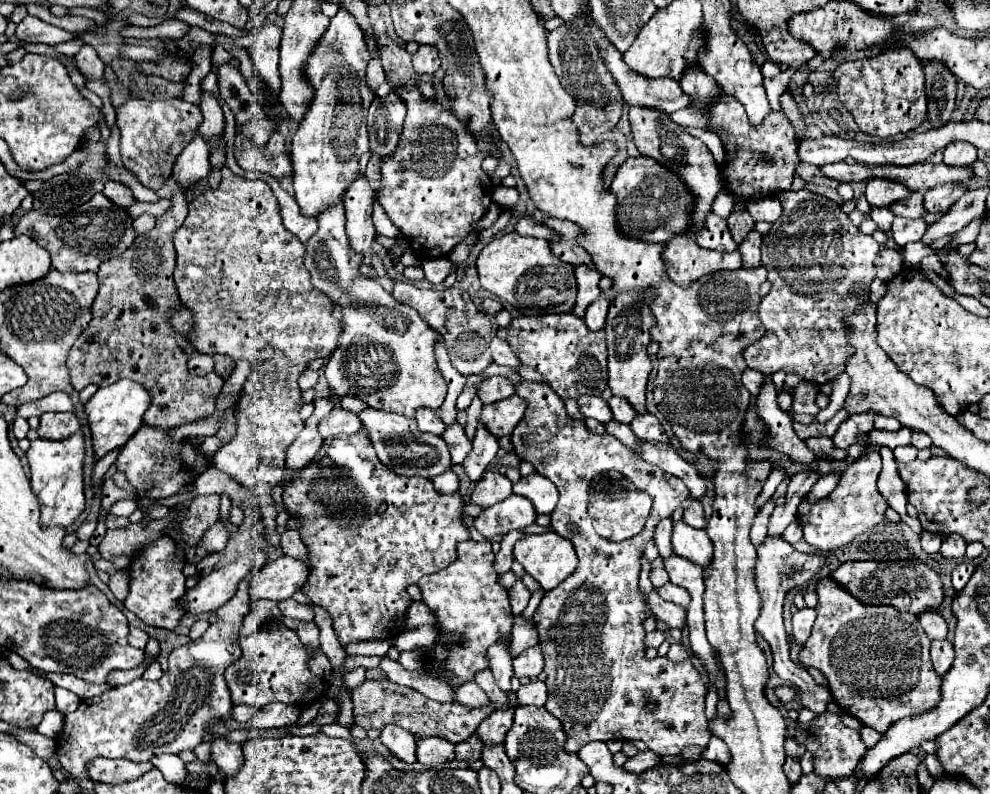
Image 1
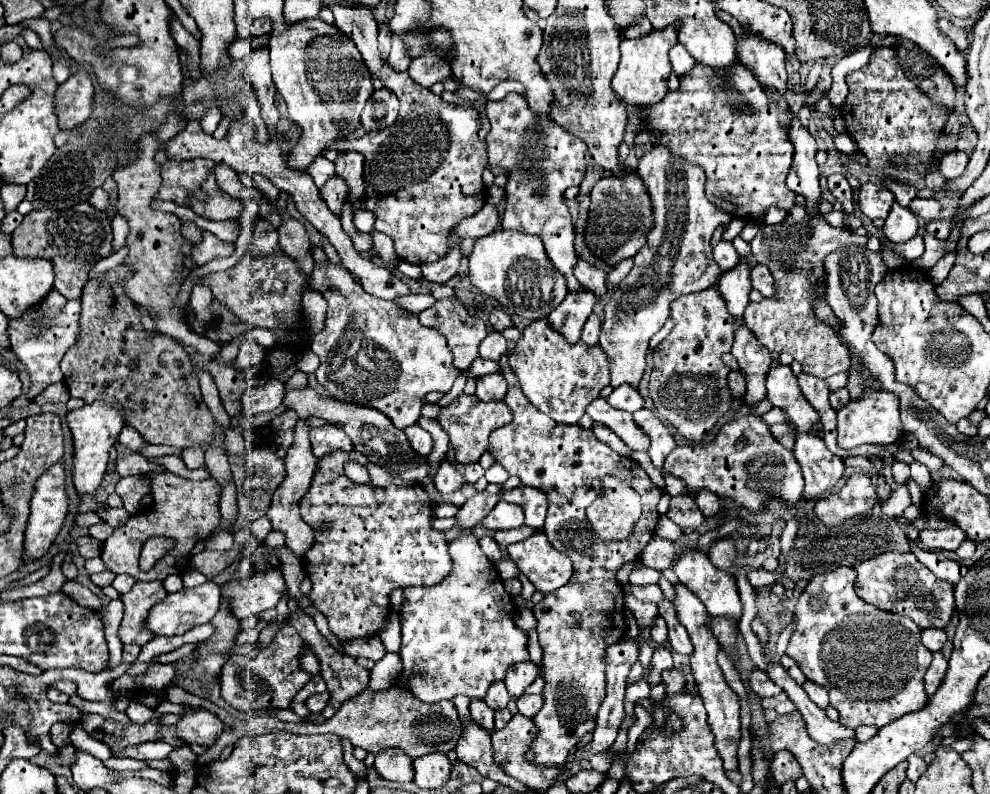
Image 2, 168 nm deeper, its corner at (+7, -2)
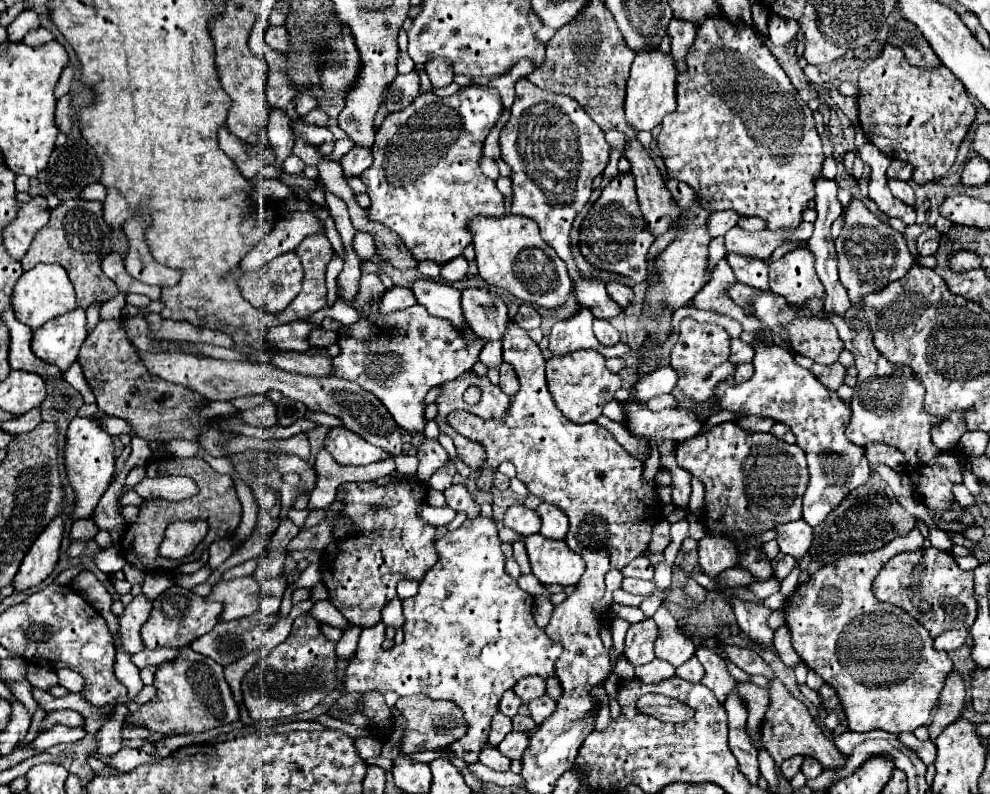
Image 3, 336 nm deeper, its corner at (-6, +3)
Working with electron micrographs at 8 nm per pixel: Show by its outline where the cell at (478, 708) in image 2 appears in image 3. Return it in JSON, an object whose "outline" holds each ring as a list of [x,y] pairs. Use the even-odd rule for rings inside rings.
{"outline":[[[497,711],[495,715],[493,715],[493,721],[491,721],[491,733],[489,733],[489,743],[493,745],[493,747],[497,747],[503,739],[505,739],[505,735],[511,731],[511,719],[507,717],[507,715],[503,715],[501,711]]]}

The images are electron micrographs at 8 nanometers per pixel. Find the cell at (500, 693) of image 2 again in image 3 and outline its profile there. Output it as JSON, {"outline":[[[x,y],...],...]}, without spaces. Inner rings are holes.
{"outline":[[[509,689],[509,691],[505,691],[505,695],[503,695],[501,703],[499,703],[499,711],[503,711],[503,715],[507,715],[507,717],[513,717],[517,713],[519,705],[521,705],[519,695],[515,695],[515,691]]]}

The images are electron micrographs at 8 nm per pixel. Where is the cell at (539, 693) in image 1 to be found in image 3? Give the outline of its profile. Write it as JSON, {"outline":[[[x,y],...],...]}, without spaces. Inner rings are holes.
{"outline":[[[547,693],[533,699],[529,703],[529,711],[531,711],[531,719],[535,721],[535,725],[543,723],[543,719],[547,719],[551,715],[551,711],[555,709],[555,699],[551,699]]]}

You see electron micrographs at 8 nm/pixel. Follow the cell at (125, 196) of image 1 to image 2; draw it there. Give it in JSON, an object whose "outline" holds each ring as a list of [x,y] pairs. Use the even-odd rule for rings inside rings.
{"outline":[[[96,188],[96,190],[90,194],[88,202],[90,202],[94,208],[98,208],[98,210],[104,210],[104,208],[108,206],[108,194],[106,194],[102,188]]]}

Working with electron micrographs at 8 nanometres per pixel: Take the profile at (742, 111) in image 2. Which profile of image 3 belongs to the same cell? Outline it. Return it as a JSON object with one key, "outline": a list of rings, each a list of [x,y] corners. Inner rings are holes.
{"outline":[[[715,17],[697,29],[697,39],[685,57],[689,69],[679,75],[677,109],[665,115],[657,145],[671,179],[689,183],[711,211],[733,209],[743,217],[761,217],[771,231],[797,227],[801,211],[815,197],[811,179],[823,165],[823,147],[807,103],[791,85],[775,55],[749,27],[733,27]]]}

